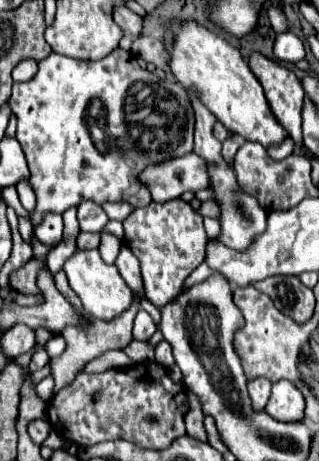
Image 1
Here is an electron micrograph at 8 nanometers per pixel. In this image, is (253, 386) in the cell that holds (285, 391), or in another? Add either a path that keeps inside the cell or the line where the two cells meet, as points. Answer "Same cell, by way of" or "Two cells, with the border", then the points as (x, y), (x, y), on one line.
Two cells, with the border (265, 412), (266, 405), (270, 400), (271, 388), (273, 384)

